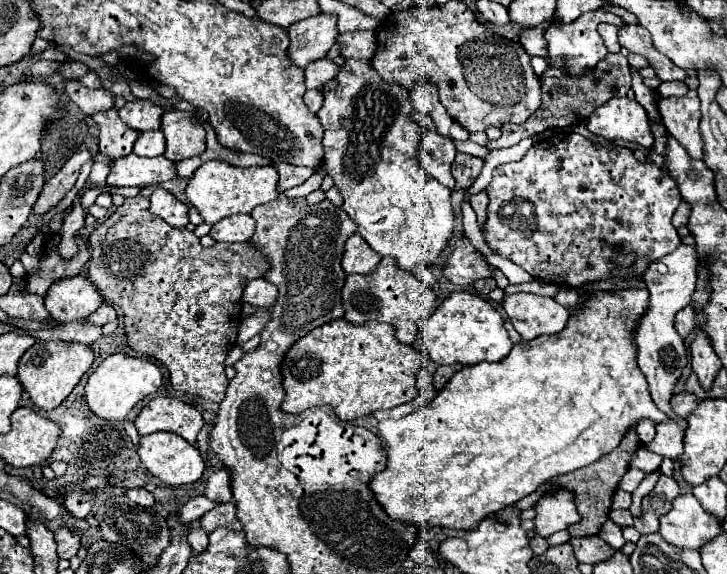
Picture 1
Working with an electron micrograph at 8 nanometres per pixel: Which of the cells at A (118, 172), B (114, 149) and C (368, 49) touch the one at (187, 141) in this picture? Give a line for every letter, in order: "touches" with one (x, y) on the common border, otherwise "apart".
A: touches (169, 159)
B: apart
C: apart

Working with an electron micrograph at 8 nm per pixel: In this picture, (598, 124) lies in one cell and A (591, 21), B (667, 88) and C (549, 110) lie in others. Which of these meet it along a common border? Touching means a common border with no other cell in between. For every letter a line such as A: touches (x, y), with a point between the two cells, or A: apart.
A: apart
B: apart
C: touches (602, 105)

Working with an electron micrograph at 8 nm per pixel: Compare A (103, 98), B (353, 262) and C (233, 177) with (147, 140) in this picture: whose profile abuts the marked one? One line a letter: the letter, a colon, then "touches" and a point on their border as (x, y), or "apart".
A: apart
B: apart
C: apart

